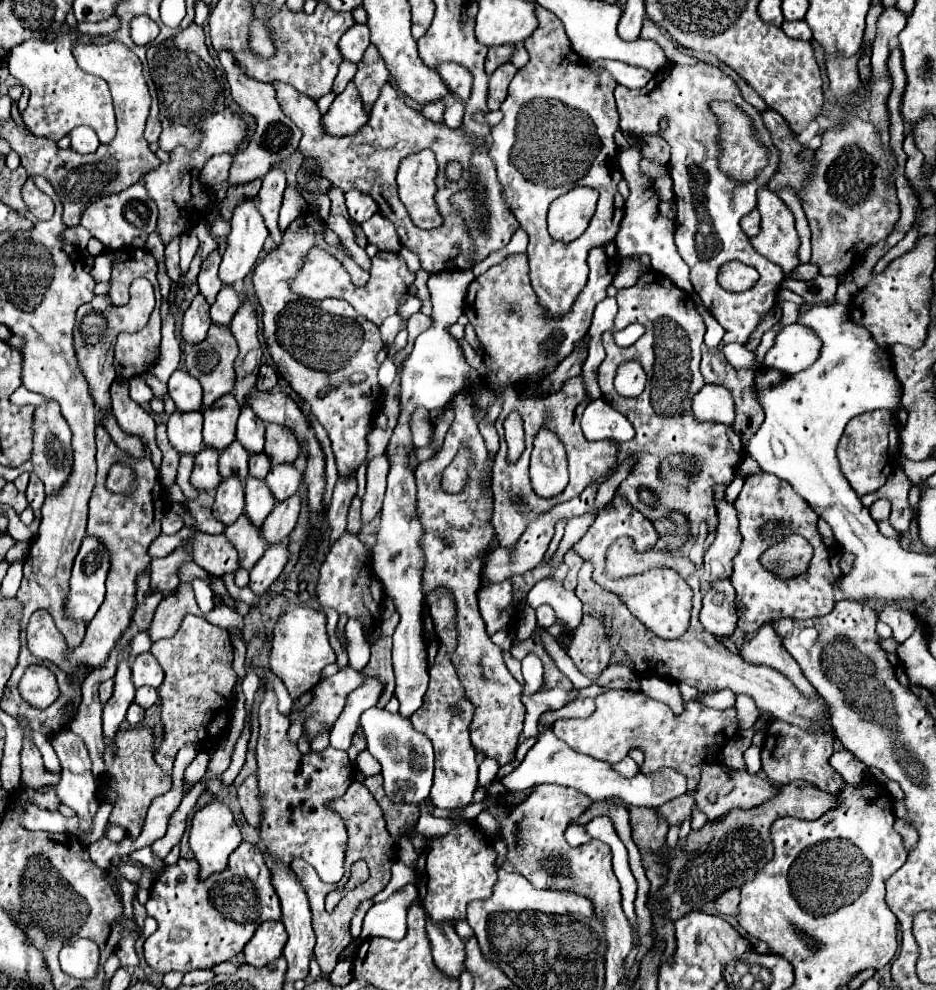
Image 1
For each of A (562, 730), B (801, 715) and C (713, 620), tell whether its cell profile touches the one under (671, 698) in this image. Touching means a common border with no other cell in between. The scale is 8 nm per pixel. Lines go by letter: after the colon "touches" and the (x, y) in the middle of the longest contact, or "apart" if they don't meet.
A: touches (664, 702)
B: touches (659, 676)
C: apart

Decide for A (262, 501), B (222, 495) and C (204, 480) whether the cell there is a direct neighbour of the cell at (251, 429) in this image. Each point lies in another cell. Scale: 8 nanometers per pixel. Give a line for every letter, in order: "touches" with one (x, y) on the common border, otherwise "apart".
A: apart
B: apart
C: apart

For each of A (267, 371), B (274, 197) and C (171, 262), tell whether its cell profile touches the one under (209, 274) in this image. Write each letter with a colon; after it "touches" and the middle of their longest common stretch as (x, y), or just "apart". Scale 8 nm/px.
A: apart
B: apart
C: apart

